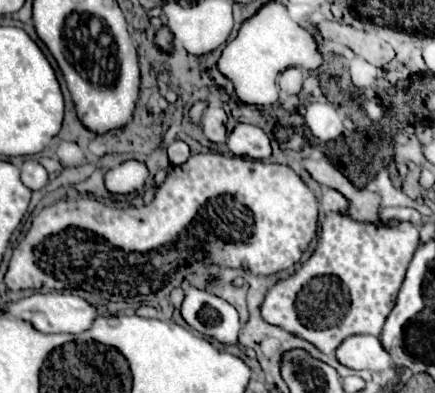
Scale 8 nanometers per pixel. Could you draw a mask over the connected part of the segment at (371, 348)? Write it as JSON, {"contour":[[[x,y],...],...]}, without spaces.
{"contour":[[[350,336],[336,350],[336,358],[354,370],[382,372],[392,366],[392,356],[376,336]]]}

